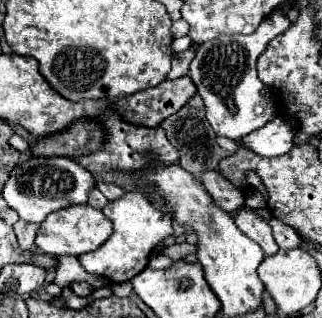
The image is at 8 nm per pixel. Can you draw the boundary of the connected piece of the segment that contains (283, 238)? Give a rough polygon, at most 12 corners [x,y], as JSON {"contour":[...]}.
{"contour":[[270,218],[274,240],[280,248],[300,246],[300,238],[278,218]]}

